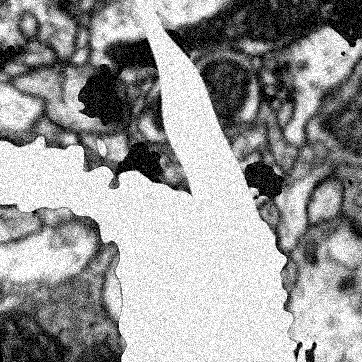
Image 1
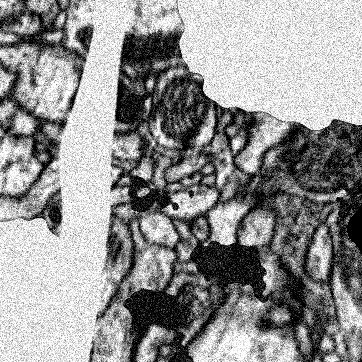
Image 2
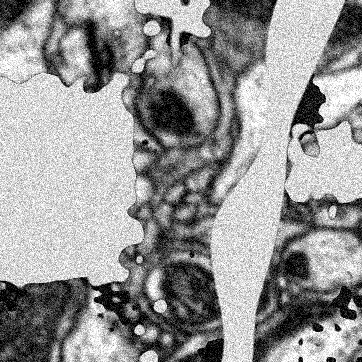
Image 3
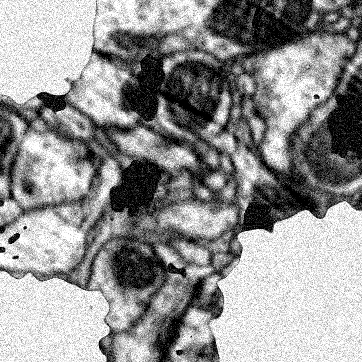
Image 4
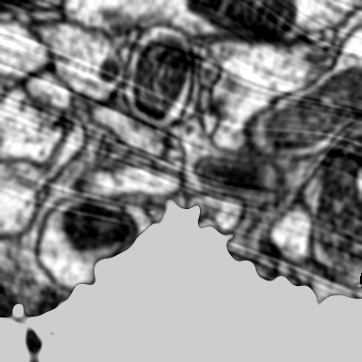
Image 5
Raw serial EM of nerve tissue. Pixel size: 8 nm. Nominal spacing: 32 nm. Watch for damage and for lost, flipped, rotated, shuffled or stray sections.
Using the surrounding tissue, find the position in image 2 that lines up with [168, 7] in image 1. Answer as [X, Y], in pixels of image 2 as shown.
[150, 9]

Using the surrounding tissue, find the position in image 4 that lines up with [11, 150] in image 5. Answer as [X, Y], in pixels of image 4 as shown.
[50, 192]

